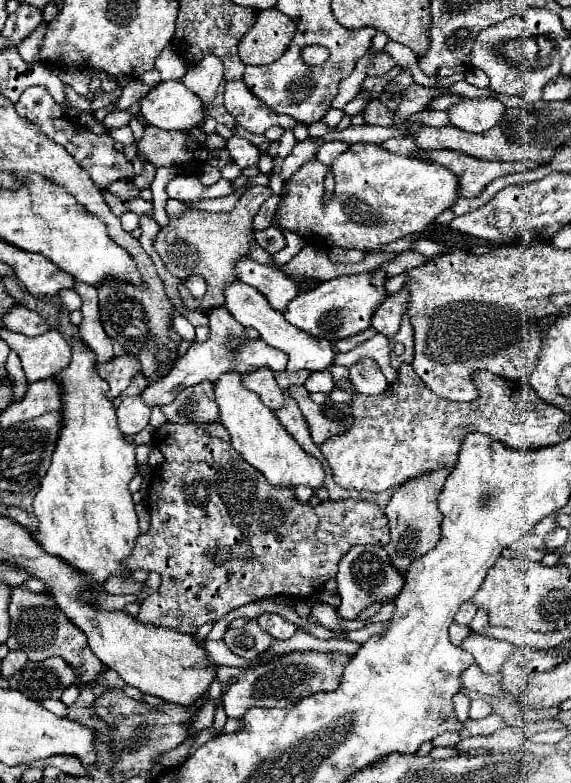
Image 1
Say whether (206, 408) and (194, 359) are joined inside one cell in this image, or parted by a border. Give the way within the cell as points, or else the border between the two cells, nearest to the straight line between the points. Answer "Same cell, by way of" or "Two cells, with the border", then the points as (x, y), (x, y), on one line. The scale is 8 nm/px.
Two cells, with the border (185, 391), (187, 388), (192, 388), (194, 385), (199, 385), (204, 381), (209, 381), (214, 384)

